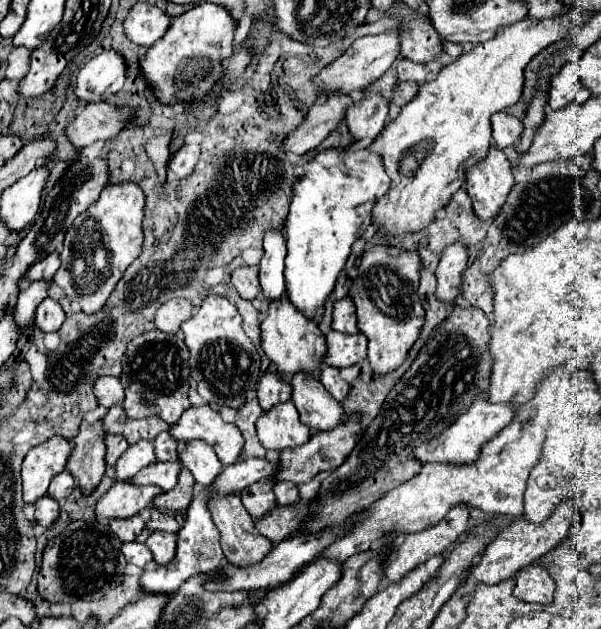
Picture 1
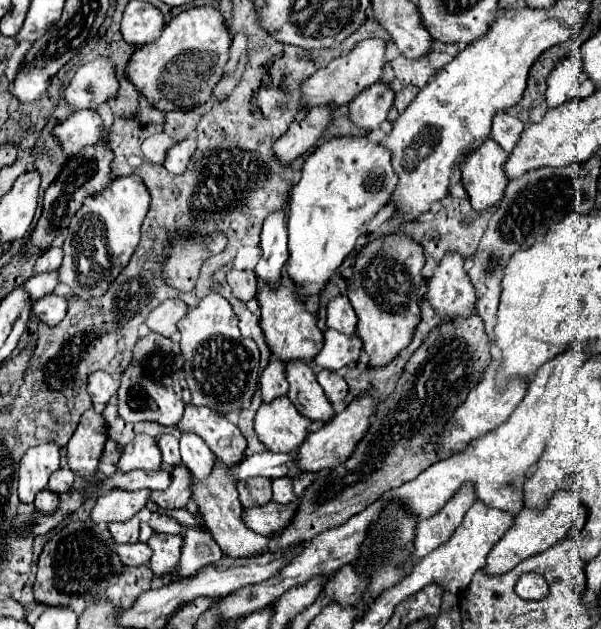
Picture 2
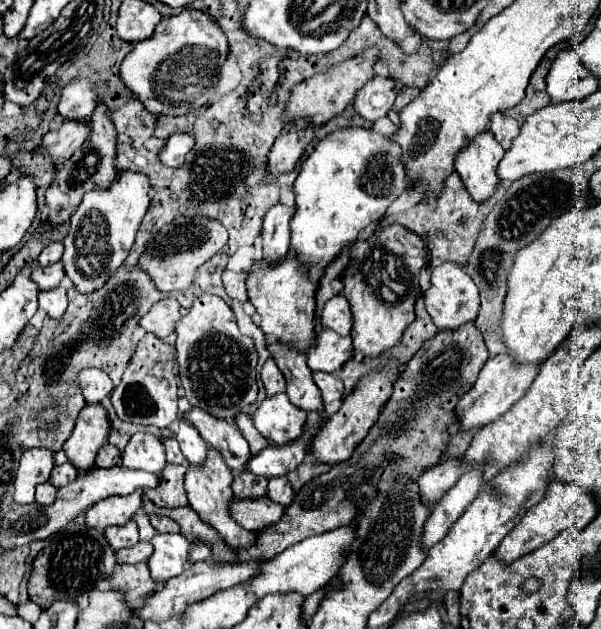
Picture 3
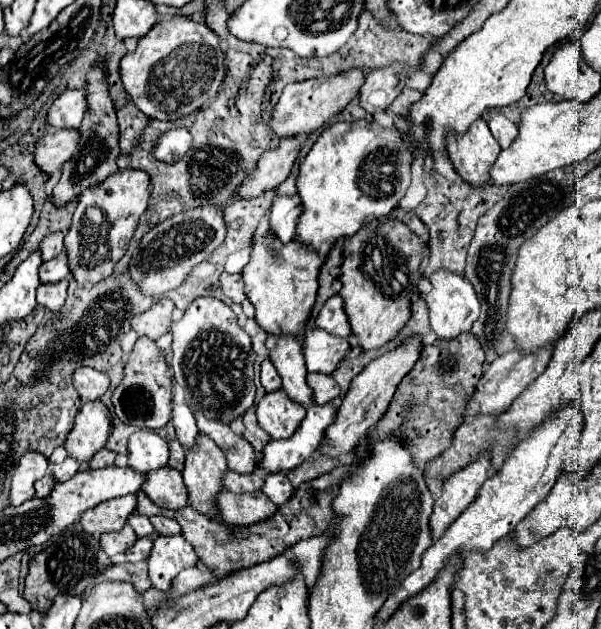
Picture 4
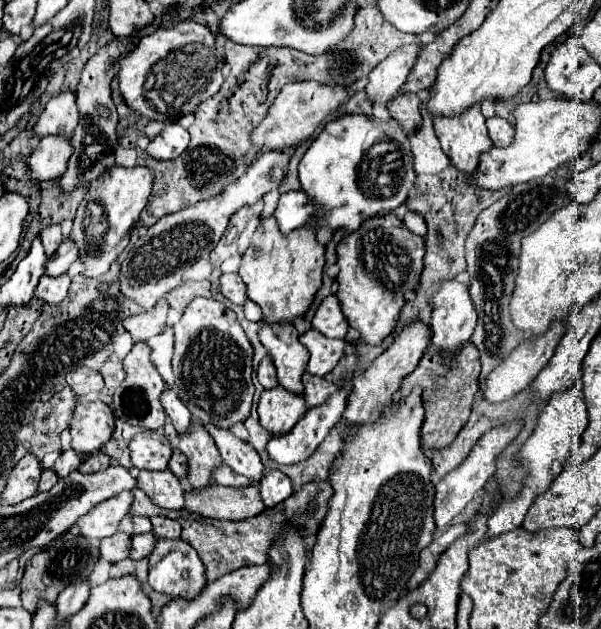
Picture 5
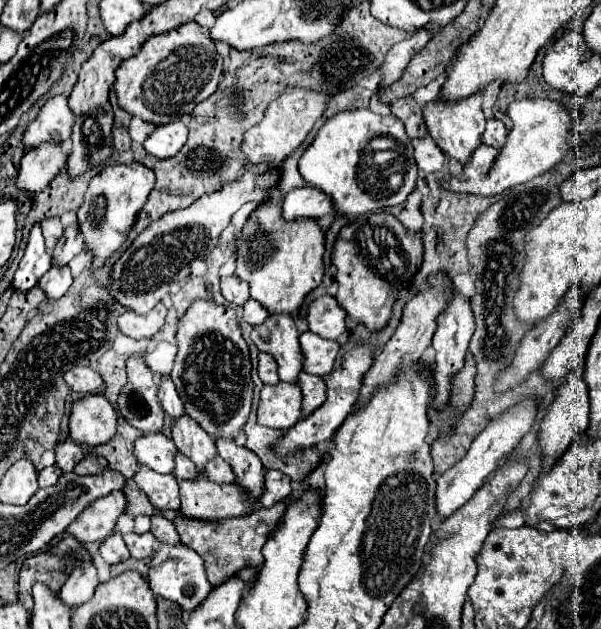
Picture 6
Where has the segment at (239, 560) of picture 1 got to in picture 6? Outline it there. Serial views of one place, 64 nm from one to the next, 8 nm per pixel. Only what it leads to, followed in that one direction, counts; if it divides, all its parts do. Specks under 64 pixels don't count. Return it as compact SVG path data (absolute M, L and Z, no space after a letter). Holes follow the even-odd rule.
M188 414L180 416L180 420L172 422L172 440L176 448L186 454L200 472L204 472L204 466L208 460L216 456L216 442L210 438L196 420L192 420Z

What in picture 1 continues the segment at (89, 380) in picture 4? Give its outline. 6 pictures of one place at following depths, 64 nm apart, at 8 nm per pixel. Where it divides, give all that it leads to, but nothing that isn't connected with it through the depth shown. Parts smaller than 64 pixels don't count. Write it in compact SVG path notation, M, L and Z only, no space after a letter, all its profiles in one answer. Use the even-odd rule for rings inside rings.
M100 376L94 382L94 396L96 396L96 400L98 400L100 406L110 408L112 404L124 400L124 388L122 388L122 384L120 384L118 378Z

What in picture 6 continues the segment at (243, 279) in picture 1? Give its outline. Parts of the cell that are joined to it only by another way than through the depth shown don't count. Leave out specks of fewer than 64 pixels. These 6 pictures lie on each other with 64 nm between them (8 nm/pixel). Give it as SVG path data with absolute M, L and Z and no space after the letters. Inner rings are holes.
M238 276L222 278L220 290L222 290L222 296L226 298L226 302L228 304L234 304L234 306L242 306L250 298L248 284L244 280L240 280Z

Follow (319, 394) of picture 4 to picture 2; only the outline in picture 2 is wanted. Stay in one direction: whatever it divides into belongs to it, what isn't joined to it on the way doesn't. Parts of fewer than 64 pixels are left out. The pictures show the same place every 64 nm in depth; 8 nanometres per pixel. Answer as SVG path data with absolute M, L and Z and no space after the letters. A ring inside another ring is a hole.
M322 370L316 374L316 380L318 384L324 388L324 394L330 402L342 402L348 394L348 386L344 382L344 378L340 378L336 372L328 372L328 370Z

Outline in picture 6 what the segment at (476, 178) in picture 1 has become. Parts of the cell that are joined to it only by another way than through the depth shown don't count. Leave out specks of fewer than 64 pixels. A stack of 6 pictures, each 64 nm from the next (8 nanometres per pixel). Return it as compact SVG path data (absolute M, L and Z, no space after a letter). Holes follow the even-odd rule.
M476 92L474 96L468 96L468 100L456 100L456 102L448 102L444 100L440 94L430 100L424 108L422 108L426 126L430 136L436 140L436 144L440 146L440 150L444 154L448 154L450 158L456 158L458 162L468 162L472 150L476 146L480 146L480 136L484 132L484 114L482 114L482 92Z

